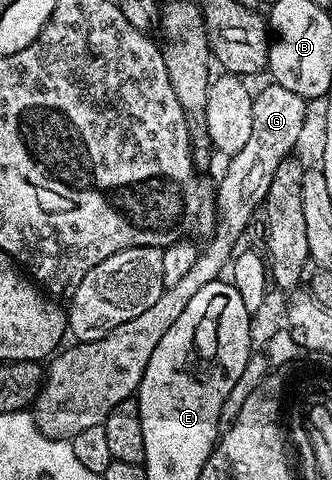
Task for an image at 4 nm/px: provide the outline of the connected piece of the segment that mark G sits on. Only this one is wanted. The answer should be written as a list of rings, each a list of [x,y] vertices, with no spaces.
[[[268,83],[261,93],[257,92],[253,96],[252,114],[254,119],[250,126],[250,139],[242,146],[242,151],[227,158],[228,166],[225,167],[224,174],[220,177],[220,186],[216,189],[216,213],[220,216],[220,222],[216,225],[216,234],[209,239],[205,249],[201,248],[197,252],[194,267],[190,267],[190,271],[186,271],[186,275],[182,275],[182,279],[178,279],[178,283],[167,286],[164,294],[158,299],[158,303],[154,303],[154,307],[150,307],[150,311],[142,311],[142,315],[130,319],[130,323],[122,323],[118,327],[114,327],[114,331],[110,331],[102,339],[72,343],[69,349],[61,348],[47,362],[44,386],[40,388],[40,394],[37,395],[30,409],[42,435],[71,439],[74,435],[78,435],[78,431],[86,431],[86,427],[103,425],[106,415],[110,415],[110,411],[114,407],[118,407],[118,403],[122,403],[122,399],[133,396],[139,390],[140,380],[146,371],[146,363],[150,363],[150,355],[154,355],[154,347],[158,347],[162,335],[166,335],[166,331],[170,331],[170,327],[176,322],[178,315],[182,315],[182,311],[186,311],[186,303],[190,303],[190,299],[194,295],[198,295],[198,291],[202,291],[202,287],[206,287],[206,283],[217,280],[223,274],[220,273],[223,269],[225,272],[229,268],[234,250],[237,248],[236,240],[240,241],[245,236],[245,229],[250,222],[250,217],[256,208],[263,206],[267,199],[275,168],[280,162],[289,158],[293,152],[309,106],[309,102],[302,95],[294,95],[294,91],[286,91],[286,87],[275,83]]]

